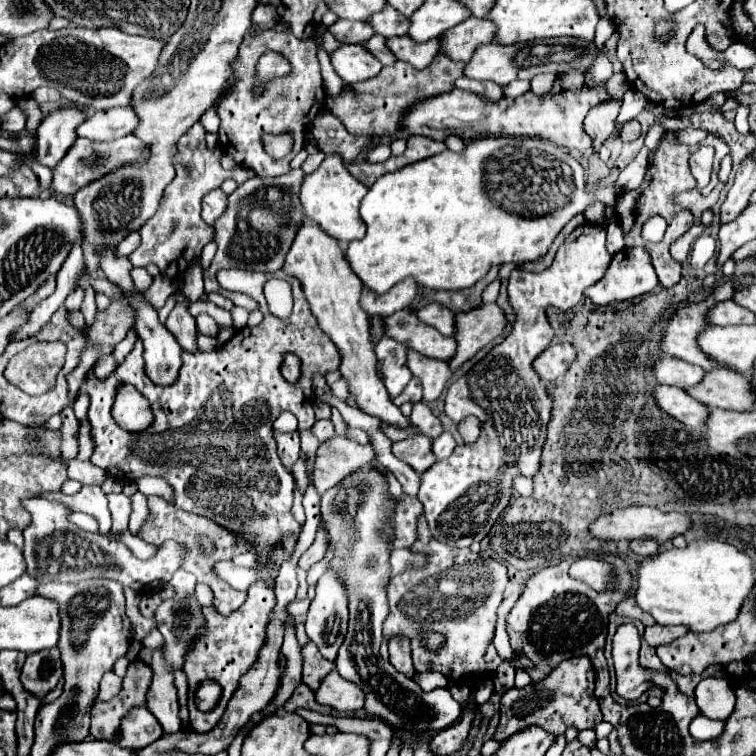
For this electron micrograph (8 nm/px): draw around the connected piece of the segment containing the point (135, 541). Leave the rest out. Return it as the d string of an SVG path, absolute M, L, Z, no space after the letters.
M127 529L127 531L123 531L123 535L119 535L119 539L117 539L117 541L125 543L125 545L133 551L133 555L137 555L139 559L149 559L149 555L155 555L155 551L157 551L157 547L153 547L153 545L145 543L145 541L143 541L143 539L139 539L137 535L133 535L129 529Z

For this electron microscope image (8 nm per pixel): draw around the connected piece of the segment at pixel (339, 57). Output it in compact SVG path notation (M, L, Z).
M341 45L329 57L335 65L335 71L347 85L367 81L383 67L363 45Z

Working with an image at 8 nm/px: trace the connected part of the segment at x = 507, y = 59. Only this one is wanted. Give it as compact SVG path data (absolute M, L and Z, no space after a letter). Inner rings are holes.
M487 43L475 49L475 55L465 65L465 77L479 79L479 81L493 81L501 87L509 85L513 79L517 79L517 55L521 47L519 45L499 45L499 43Z

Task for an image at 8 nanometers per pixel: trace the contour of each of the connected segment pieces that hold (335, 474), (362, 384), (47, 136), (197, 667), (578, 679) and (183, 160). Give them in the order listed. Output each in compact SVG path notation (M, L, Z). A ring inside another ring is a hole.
M335 435L331 439L331 447L317 449L311 481L317 493L323 495L327 489L335 487L349 473L367 467L369 461L373 461L371 445L359 445L355 441Z
M303 221L299 227L295 241L291 245L291 251L287 253L283 271L287 275L293 275L301 281L305 299L311 307L311 313L315 315L319 327L325 331L325 335L339 347L341 365L339 373L349 383L349 393L353 395L357 407L371 415L381 419L387 425L407 429L411 427L411 421L399 411L399 407L393 405L381 377L377 375L377 357L375 357L375 341L371 339L371 321L369 315L359 305L361 297L361 281L353 275L337 239L331 239L319 225Z
M59 107L47 115L39 125L37 159L53 169L77 139L75 129L87 119L87 111L77 107Z
M263 571L263 577L257 579L247 589L245 603L227 617L221 615L215 607L201 607L203 617L205 617L203 635L199 635L199 639L195 639L195 643L191 643L191 651L187 651L187 661L183 663L183 673L187 675L187 681L189 681L189 705L187 707L189 707L189 725L193 731L207 733L217 725L217 721L221 719L221 715L225 711L227 701L231 699L235 687L239 685L239 677L243 673L247 673L251 663L255 663L259 647L265 641L265 627L267 627L269 613L275 605L273 585L275 585L275 579L267 579L267 573ZM203 679L215 679L223 687L221 699L213 707L213 713L199 713L199 709L195 707L195 701L193 701L195 687Z
M581 655L565 659L563 663L553 667L551 673L547 673L539 683L531 683L523 689L517 687L507 689L505 695L501 697L501 713L499 713L501 717L499 727L495 731L495 739L505 741L531 725L547 729L547 733L551 733L553 737L565 735L565 729L569 727L575 727L577 731L593 729L597 723L603 721L597 699L593 695L593 685L595 671L591 659L587 659L587 655Z
M199 121L179 139L175 163L173 163L177 175L175 175L173 183L165 189L159 211L139 229L141 245L129 255L129 261L135 267L147 267L149 263L157 263L161 267L161 273L167 275L167 273L171 273L171 265L183 257L183 253L189 249L189 245L197 257L197 253L211 241L213 227L201 219L201 199L209 191L221 187L221 183L233 175L238 184L256 176L253 170L241 166L231 171L223 169L219 163L219 155L221 153L217 149L215 151L207 149L205 129Z

